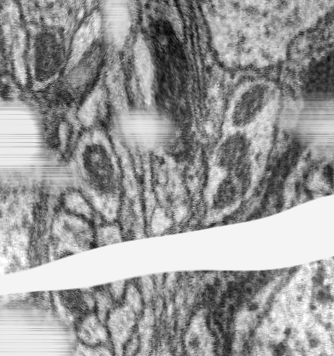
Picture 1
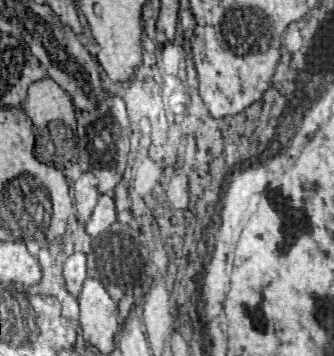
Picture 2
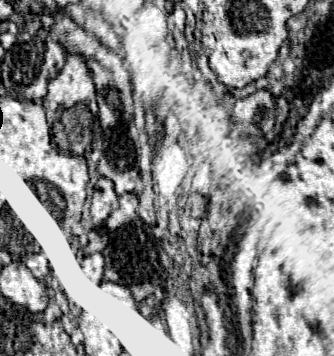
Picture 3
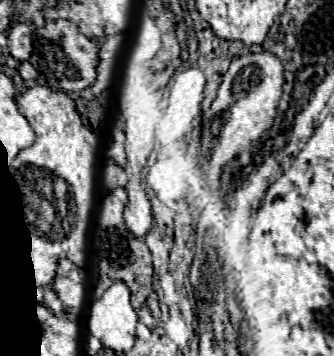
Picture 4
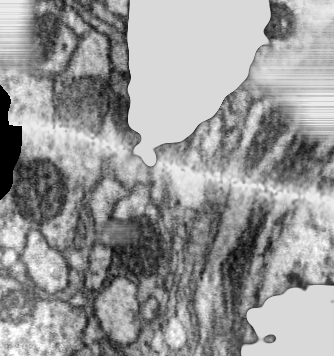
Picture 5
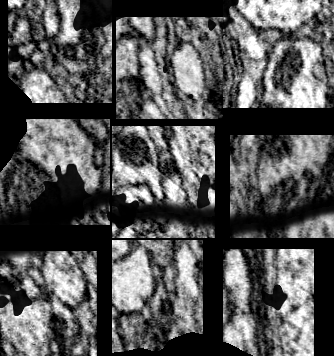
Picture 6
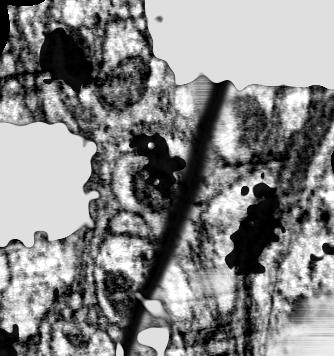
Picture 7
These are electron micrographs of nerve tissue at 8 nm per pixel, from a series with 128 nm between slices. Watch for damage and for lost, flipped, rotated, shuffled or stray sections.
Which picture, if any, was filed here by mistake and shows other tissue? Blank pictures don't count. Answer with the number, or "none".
none

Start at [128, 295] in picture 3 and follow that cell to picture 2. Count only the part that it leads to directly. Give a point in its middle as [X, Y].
[100, 317]

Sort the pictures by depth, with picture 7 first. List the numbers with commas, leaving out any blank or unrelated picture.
7, 1, 6, 4, 5, 3, 2

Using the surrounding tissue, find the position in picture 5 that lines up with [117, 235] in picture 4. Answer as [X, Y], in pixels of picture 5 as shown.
[140, 233]

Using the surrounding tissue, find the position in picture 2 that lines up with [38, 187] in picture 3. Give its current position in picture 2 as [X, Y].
[25, 188]

